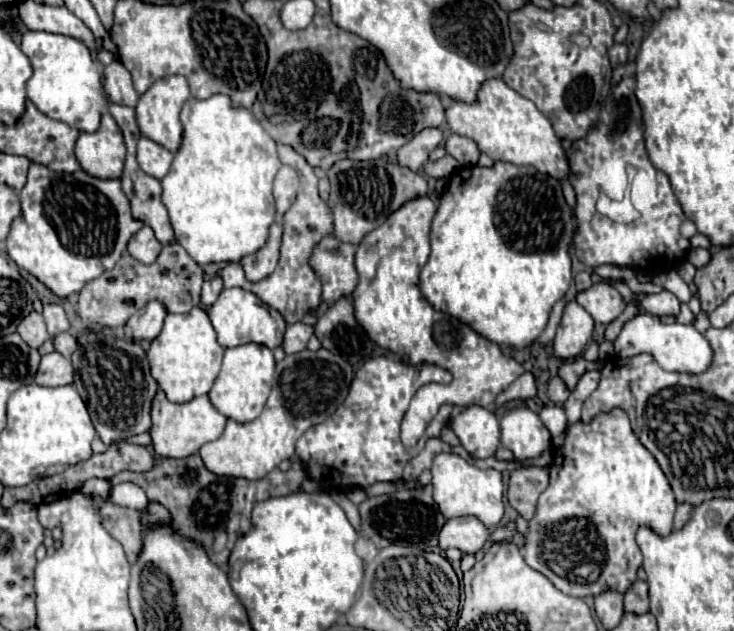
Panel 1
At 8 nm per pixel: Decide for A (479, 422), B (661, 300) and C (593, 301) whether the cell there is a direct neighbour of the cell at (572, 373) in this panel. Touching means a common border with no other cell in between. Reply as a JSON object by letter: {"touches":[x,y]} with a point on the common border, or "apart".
{"A":"apart","B":"apart","C":"apart"}

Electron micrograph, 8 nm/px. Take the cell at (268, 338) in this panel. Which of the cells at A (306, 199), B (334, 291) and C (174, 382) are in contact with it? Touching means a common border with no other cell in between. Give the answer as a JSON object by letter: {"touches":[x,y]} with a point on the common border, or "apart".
{"A":{"touches":[259,299]},"B":"apart","C":{"touches":[214,330]}}

